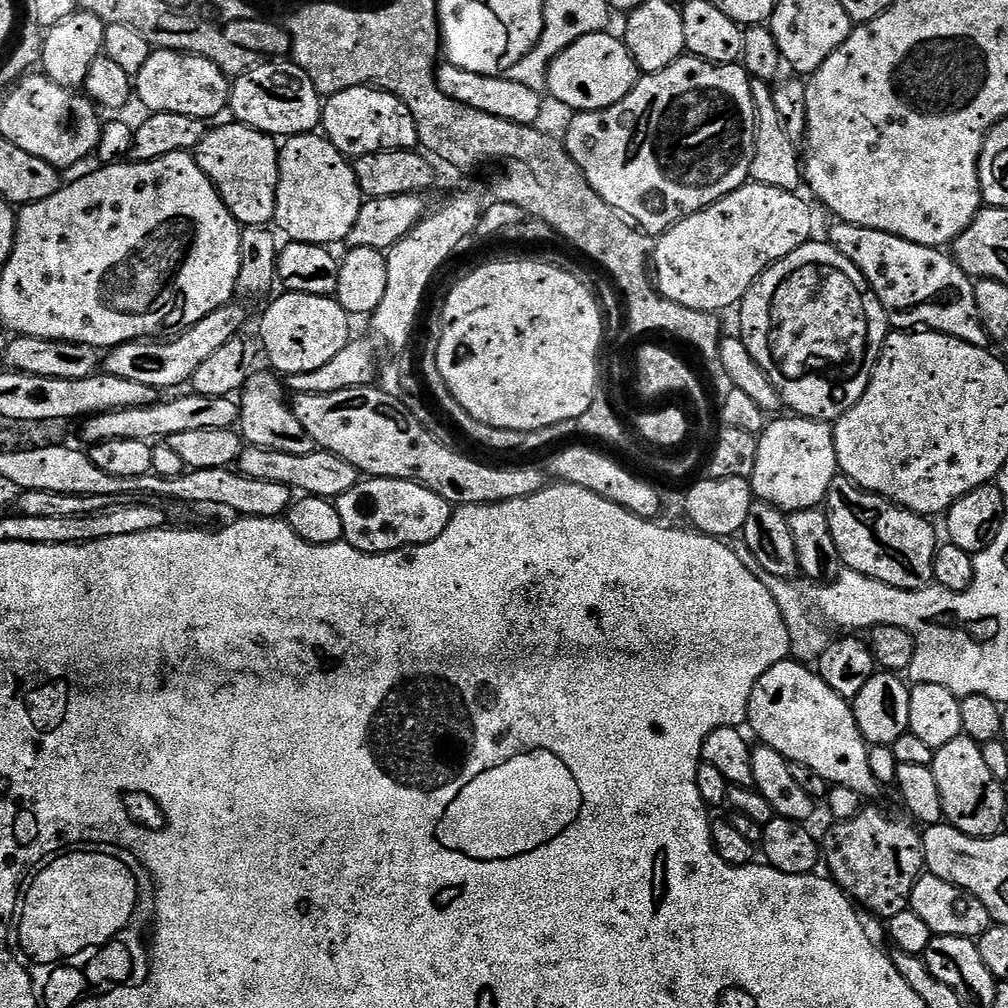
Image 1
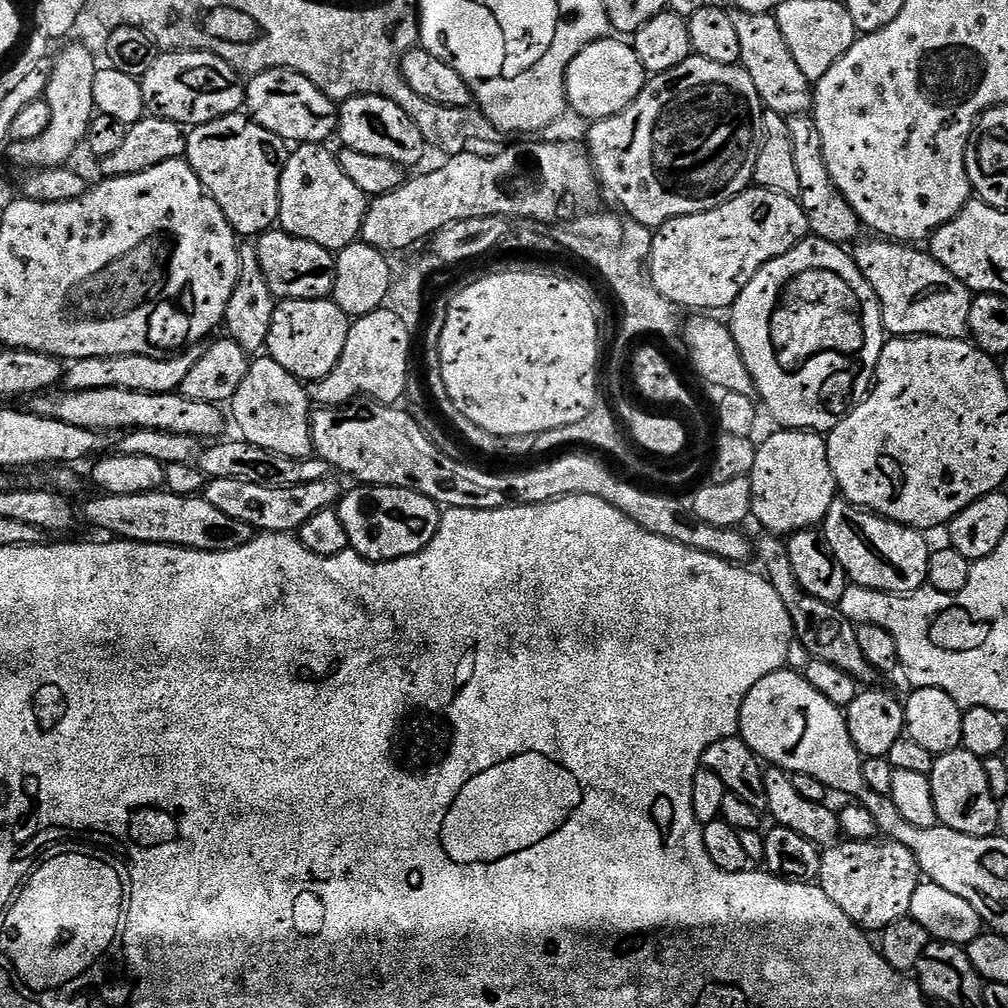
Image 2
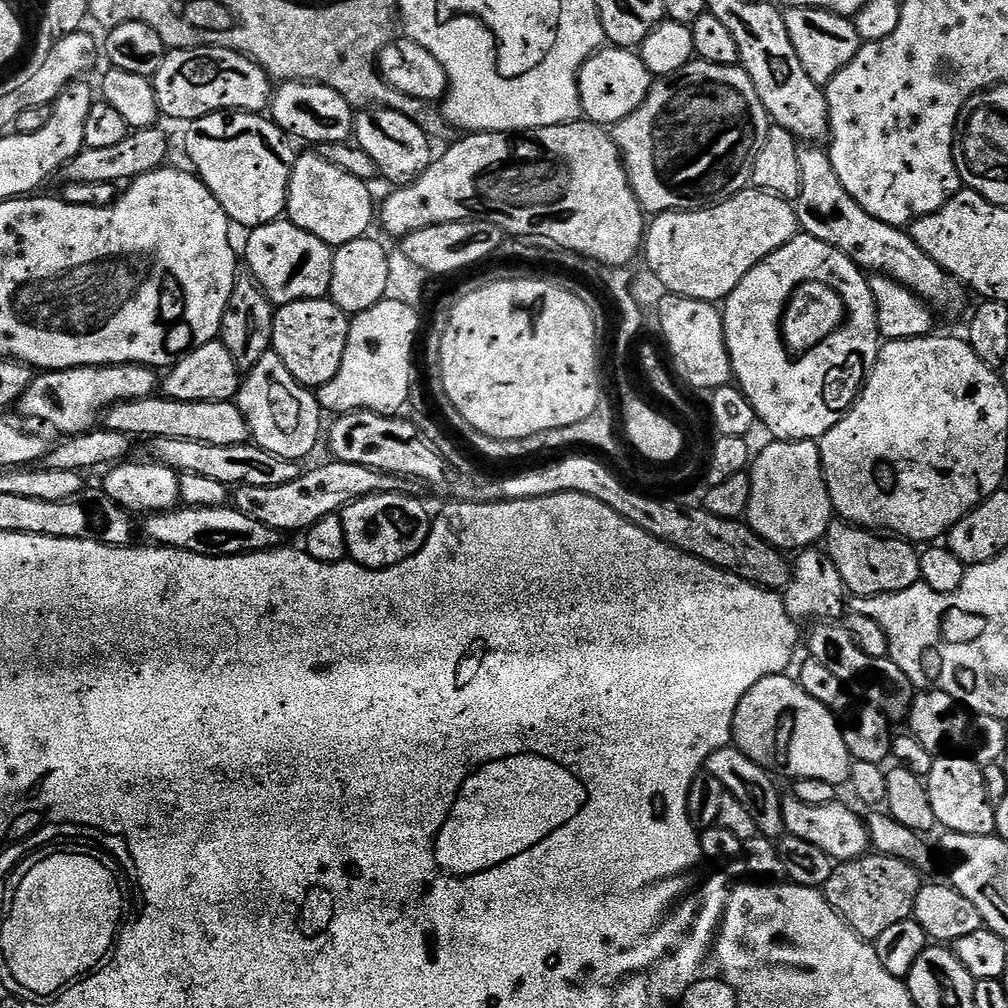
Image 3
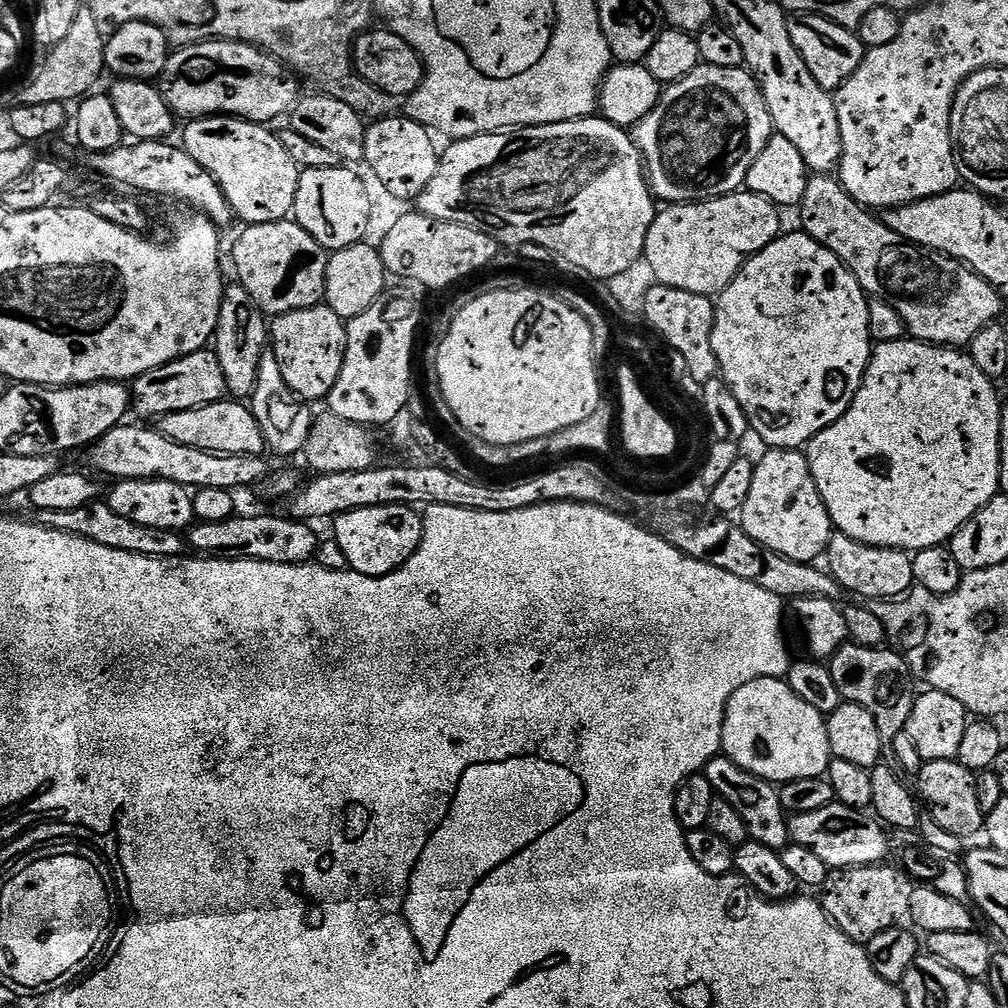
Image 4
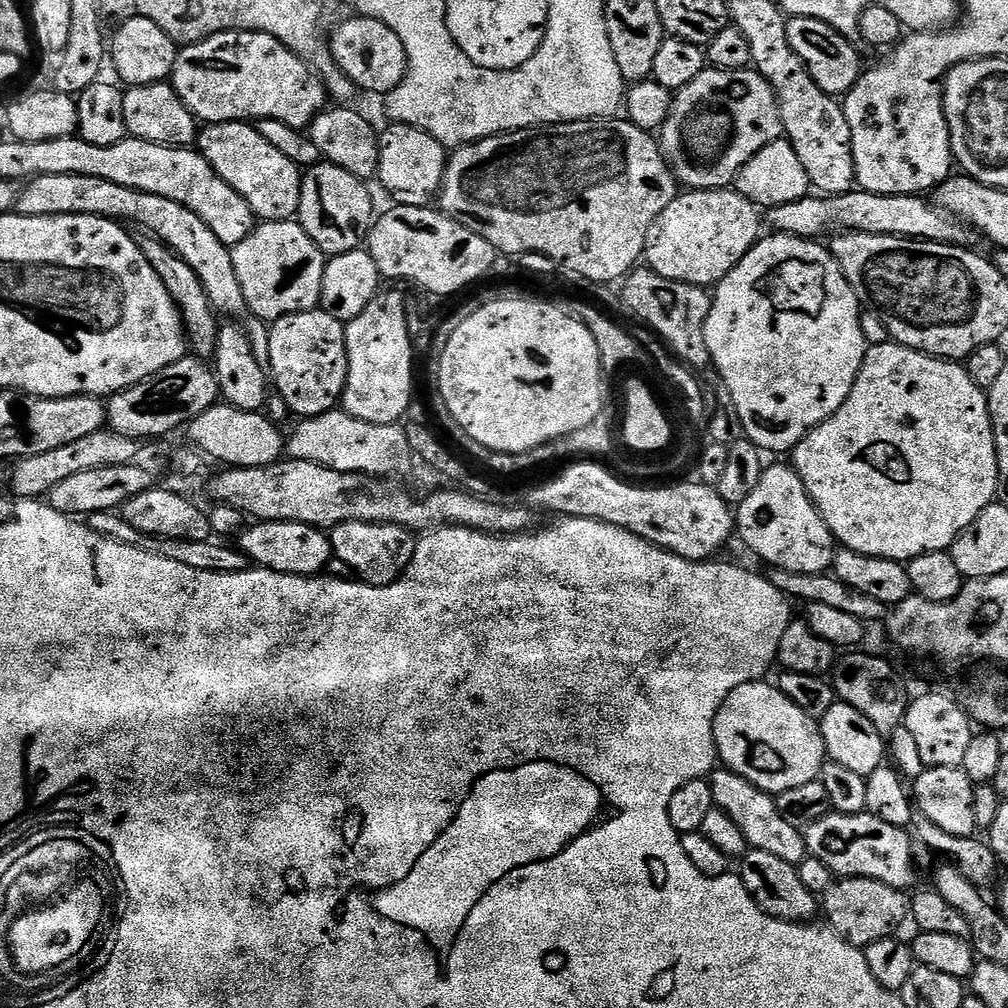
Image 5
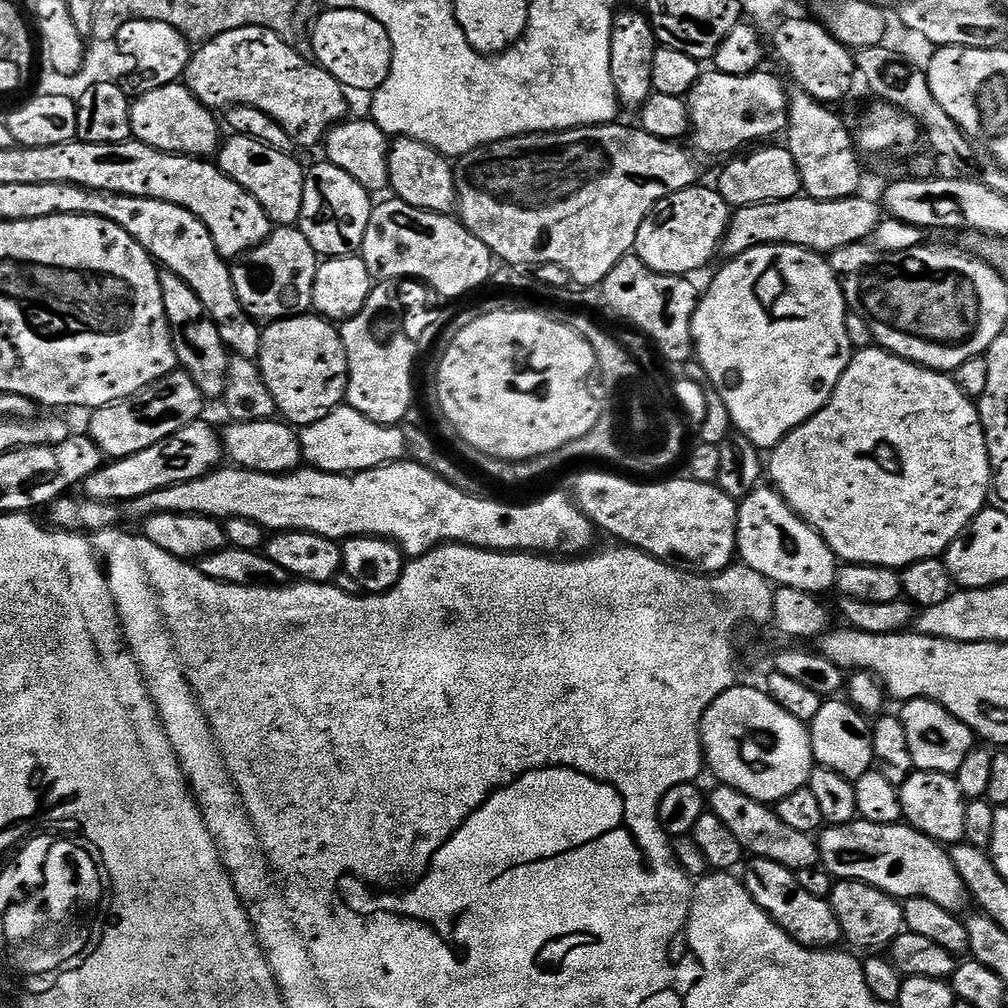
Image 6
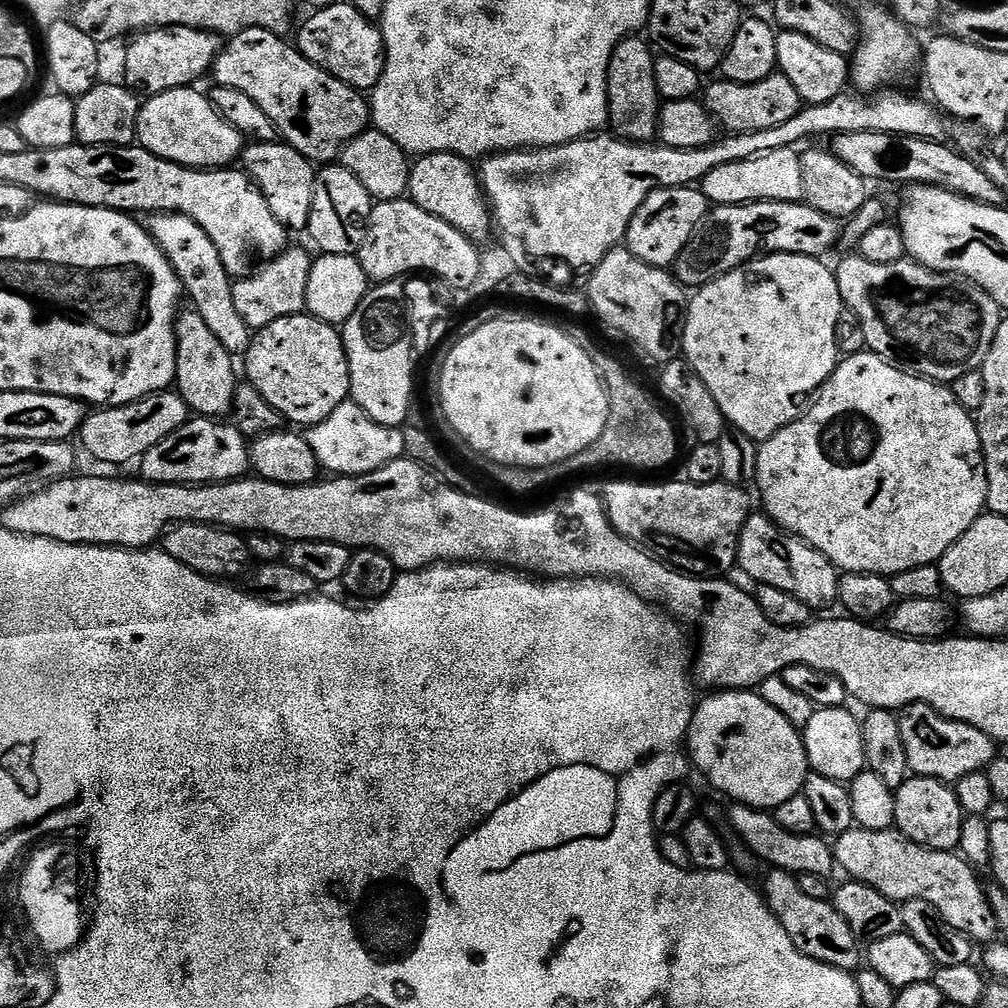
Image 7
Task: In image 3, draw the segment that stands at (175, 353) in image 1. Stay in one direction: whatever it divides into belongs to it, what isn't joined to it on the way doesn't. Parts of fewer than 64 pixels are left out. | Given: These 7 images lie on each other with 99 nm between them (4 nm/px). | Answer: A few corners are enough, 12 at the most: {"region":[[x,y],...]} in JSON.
{"region":[[145,364],[40,372],[18,409],[57,437],[151,400]]}

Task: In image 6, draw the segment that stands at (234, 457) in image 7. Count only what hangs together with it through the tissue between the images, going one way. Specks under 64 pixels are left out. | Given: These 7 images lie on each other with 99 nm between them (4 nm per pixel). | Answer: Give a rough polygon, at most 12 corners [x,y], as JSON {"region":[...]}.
{"region":[[201,418],[138,454],[105,462],[83,495],[120,506],[221,467]]}

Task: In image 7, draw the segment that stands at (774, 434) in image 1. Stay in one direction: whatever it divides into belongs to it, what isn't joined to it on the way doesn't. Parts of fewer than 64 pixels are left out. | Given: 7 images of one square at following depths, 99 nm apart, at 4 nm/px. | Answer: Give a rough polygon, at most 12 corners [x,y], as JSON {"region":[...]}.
{"region":[[766,514],[749,515],[736,559],[813,610],[835,605],[838,569]]}

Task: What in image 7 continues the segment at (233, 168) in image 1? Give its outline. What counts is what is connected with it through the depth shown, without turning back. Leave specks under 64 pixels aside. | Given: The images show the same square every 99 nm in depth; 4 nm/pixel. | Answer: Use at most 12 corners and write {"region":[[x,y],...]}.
{"region":[[249,143],[243,171],[289,233],[310,222],[317,169],[289,144]]}

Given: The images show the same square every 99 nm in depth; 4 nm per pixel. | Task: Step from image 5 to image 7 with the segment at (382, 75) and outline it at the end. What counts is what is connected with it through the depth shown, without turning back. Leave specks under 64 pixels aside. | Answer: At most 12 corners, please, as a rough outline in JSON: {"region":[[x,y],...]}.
{"region":[[350,2],[295,33],[306,59],[357,90],[384,69],[384,33]]}

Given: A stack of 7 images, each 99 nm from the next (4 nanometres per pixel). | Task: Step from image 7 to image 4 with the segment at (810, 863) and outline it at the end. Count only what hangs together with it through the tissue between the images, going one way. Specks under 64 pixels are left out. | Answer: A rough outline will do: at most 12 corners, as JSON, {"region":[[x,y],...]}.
{"region":[[723,754],[704,777],[746,822],[751,839],[788,847],[777,785]]}

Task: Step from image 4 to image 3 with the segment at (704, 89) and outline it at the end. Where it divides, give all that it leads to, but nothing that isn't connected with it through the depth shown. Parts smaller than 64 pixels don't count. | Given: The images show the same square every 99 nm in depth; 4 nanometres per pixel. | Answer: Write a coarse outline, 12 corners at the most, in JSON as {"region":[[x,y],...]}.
{"region":[[739,66],[657,79],[614,139],[648,214],[752,184],[770,117]]}

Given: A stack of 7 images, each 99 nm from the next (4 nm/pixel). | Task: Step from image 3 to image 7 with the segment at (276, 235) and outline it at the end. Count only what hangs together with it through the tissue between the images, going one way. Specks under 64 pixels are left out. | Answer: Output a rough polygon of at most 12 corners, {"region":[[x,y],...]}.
{"region":[[289,246],[232,286],[253,330],[305,311],[313,257]]}

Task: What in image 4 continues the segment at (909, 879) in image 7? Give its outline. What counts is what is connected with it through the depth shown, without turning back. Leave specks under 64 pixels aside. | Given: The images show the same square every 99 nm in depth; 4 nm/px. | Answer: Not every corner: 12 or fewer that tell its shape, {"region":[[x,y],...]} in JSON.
{"region":[[839,802],[788,816],[829,870],[885,863],[885,825]]}

